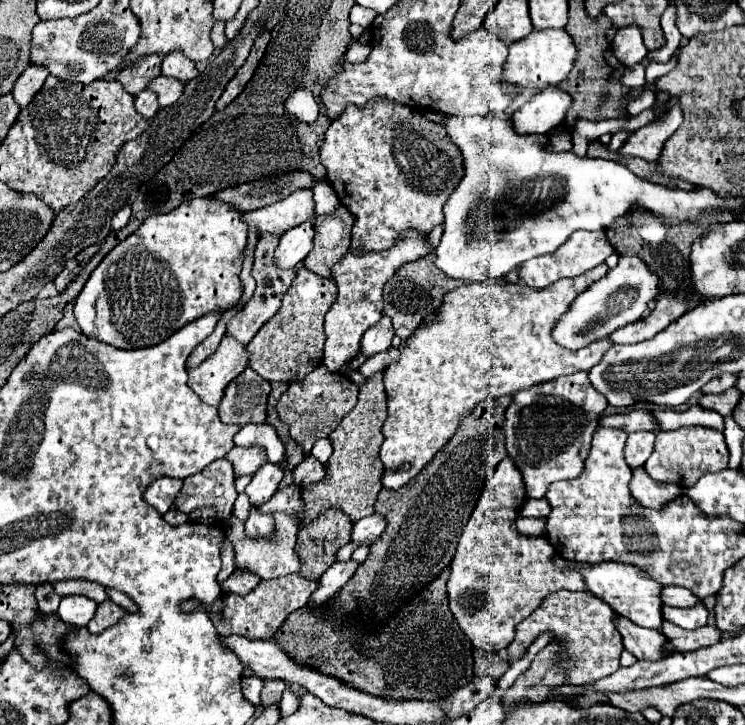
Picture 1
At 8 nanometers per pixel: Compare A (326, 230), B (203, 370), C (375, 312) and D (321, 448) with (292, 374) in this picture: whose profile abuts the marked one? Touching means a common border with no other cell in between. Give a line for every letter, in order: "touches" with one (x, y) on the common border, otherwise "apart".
A: touches (315, 273)
B: touches (248, 356)
C: touches (324, 317)
D: apart

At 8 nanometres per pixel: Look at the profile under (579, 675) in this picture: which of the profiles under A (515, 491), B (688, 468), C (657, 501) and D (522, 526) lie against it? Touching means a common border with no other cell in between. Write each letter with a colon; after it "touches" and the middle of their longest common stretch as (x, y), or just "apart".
A: touches (537, 608)
B: apart
C: apart
D: apart

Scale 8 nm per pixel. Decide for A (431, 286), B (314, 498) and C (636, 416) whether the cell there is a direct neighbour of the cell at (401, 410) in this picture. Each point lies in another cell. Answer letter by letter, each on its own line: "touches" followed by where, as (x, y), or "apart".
A: touches (446, 293)
B: touches (382, 431)
C: touches (550, 379)

